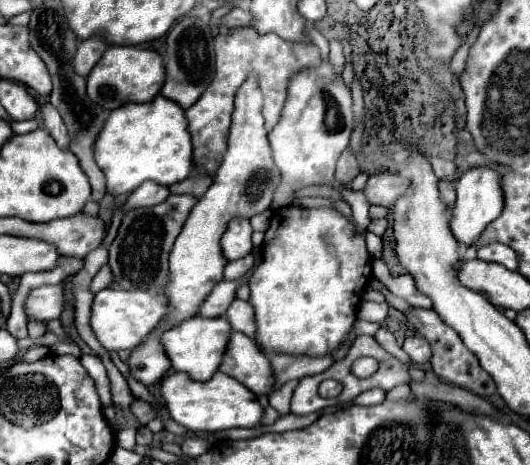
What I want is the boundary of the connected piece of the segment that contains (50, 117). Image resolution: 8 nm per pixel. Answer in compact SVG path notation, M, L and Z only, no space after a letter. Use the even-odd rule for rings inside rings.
M43 102L41 106L41 116L43 116L43 126L45 130L55 138L55 142L61 148L67 148L67 130L63 128L63 120L57 112L57 108L51 102Z

